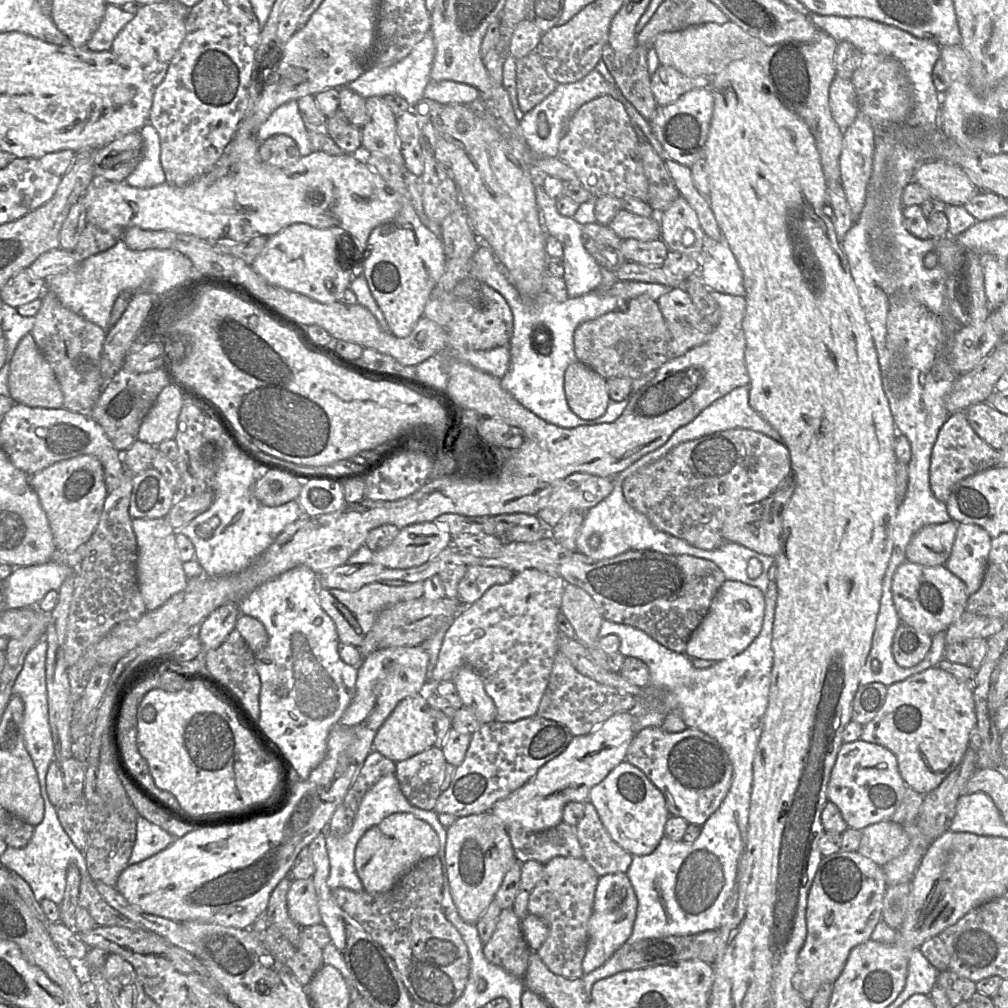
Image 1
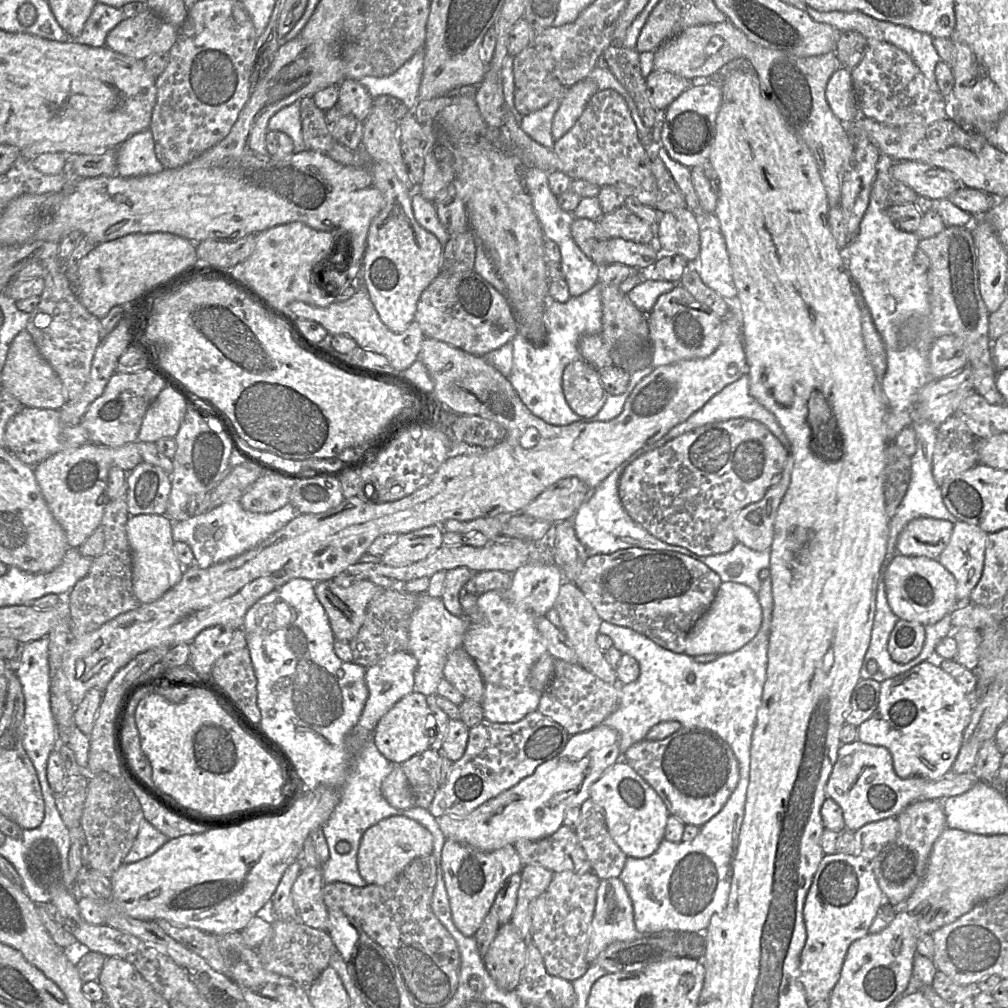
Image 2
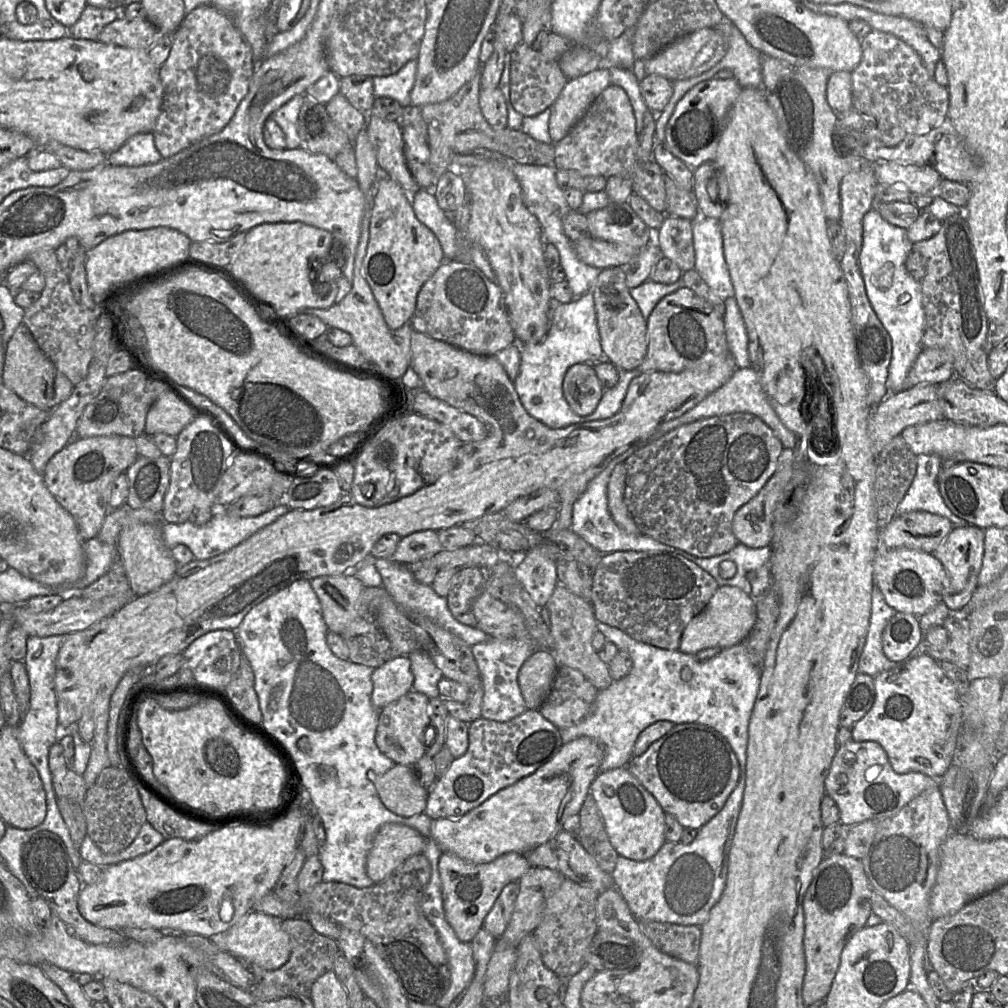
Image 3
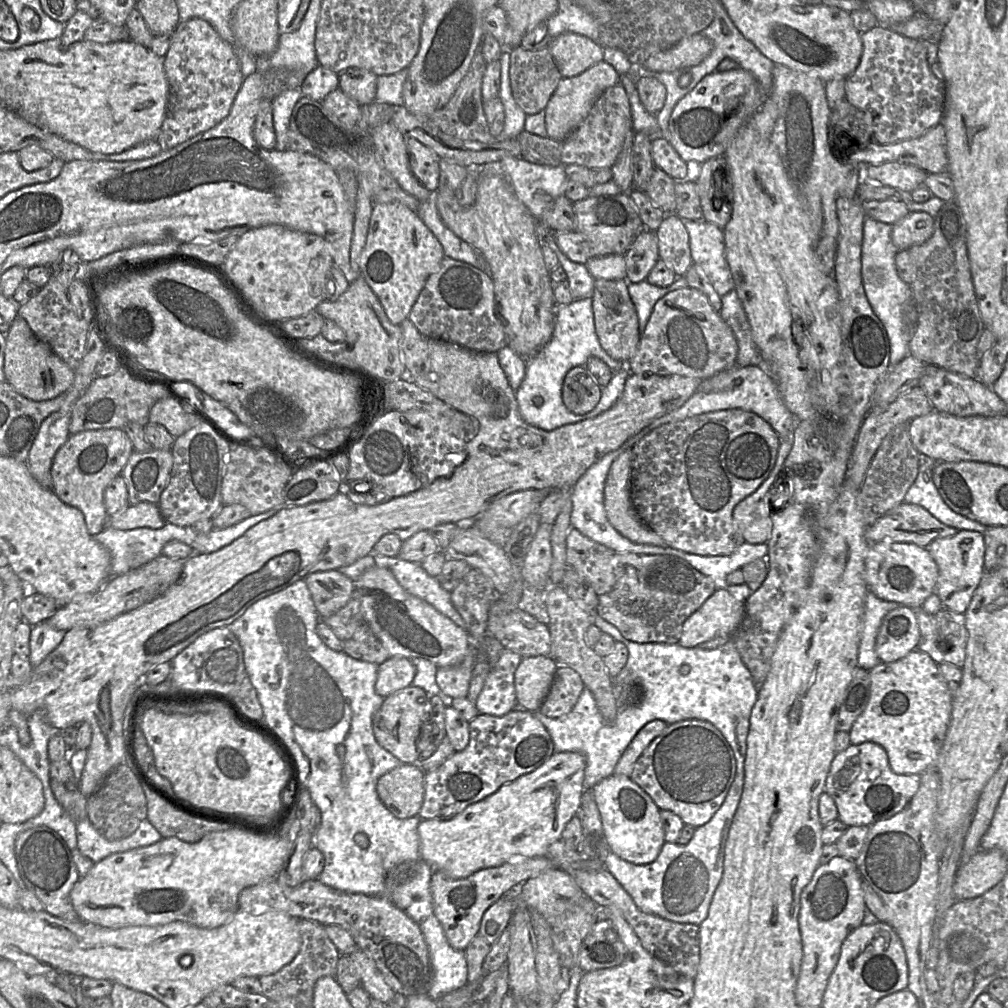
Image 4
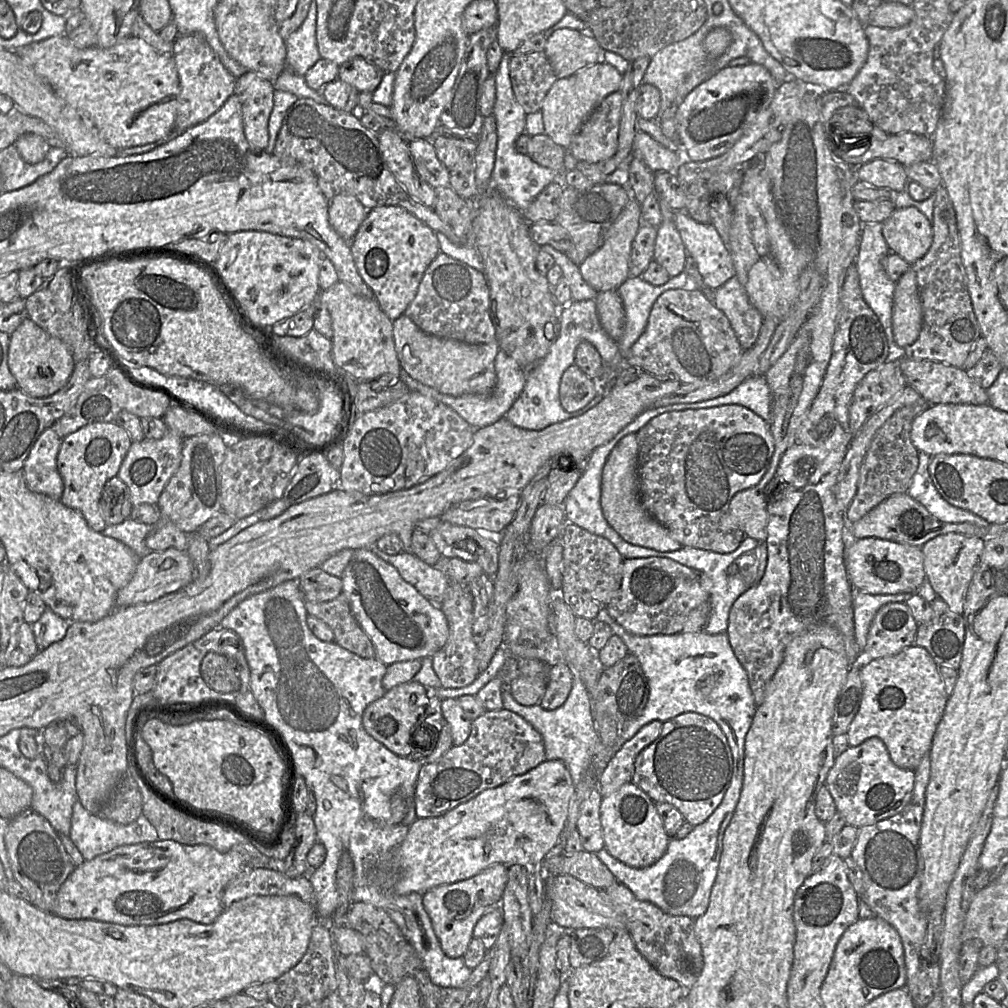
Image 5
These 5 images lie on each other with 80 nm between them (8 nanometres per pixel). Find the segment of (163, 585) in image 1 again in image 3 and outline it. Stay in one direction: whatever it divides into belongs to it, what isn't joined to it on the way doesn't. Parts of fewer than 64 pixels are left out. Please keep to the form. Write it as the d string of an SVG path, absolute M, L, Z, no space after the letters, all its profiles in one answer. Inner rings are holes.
M162 524L128 525L118 537L118 557L135 597L147 595L172 580L179 567L171 556L171 549L163 541L161 526Z

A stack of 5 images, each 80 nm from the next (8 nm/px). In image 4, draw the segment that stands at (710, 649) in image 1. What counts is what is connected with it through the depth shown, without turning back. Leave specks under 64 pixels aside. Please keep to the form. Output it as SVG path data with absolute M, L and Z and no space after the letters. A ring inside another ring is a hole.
M717 589L684 622L679 644L698 647L715 637L730 639L745 616L745 604L727 590Z

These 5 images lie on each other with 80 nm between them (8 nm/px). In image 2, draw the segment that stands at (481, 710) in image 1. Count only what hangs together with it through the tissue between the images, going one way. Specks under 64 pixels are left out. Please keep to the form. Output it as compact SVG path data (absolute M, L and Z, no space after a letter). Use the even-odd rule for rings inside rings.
M462 647L456 648L448 654L443 676L465 699L482 704L483 678L472 657Z

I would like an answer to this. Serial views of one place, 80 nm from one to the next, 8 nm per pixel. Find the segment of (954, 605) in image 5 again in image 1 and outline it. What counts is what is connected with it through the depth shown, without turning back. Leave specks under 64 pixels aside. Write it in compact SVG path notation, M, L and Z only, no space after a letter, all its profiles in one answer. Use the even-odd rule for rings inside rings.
M958 523L951 554L944 566L966 586L968 595L981 586L991 549L991 536L977 524Z

